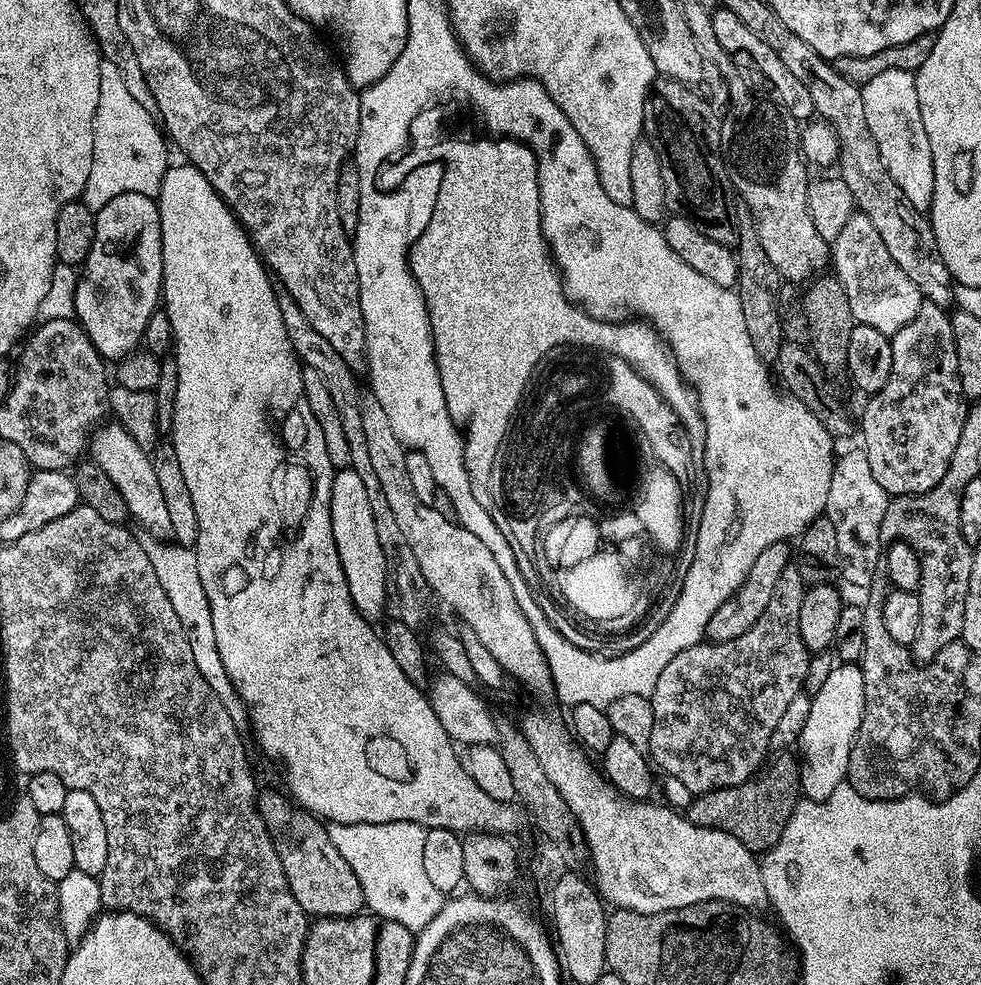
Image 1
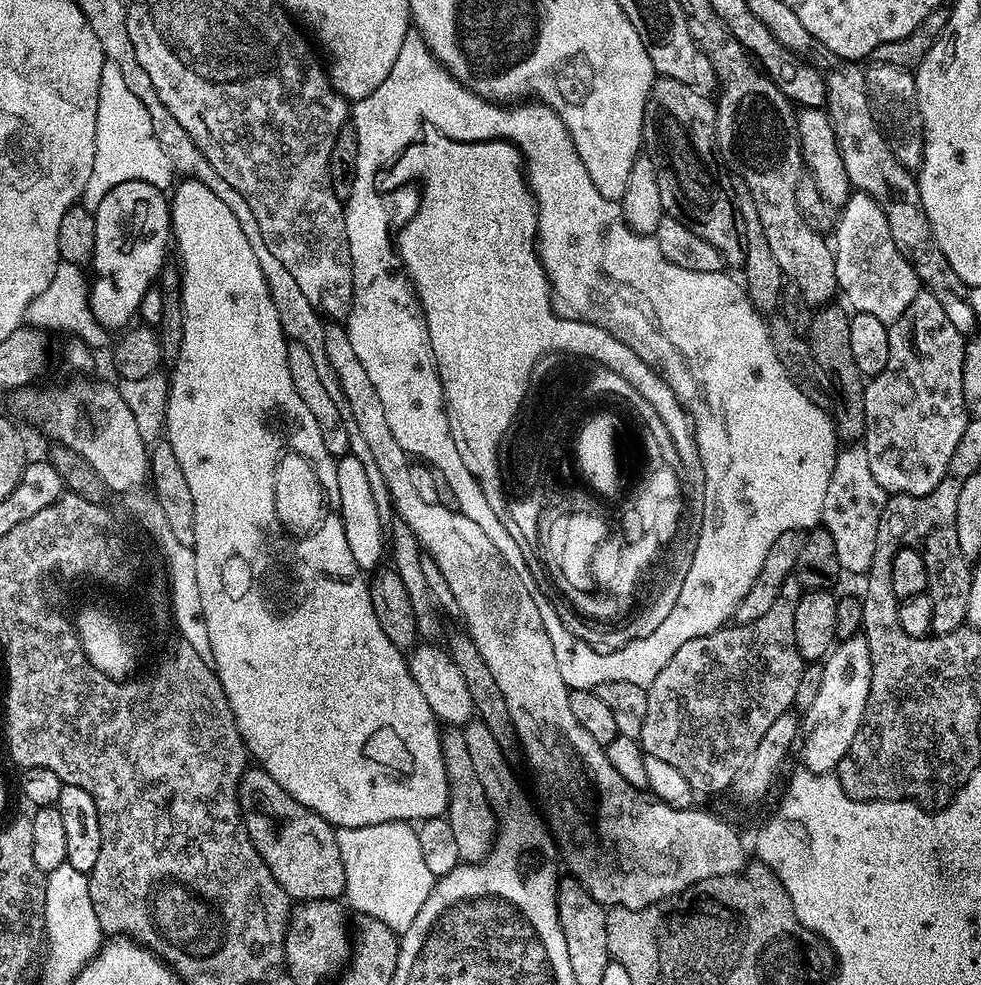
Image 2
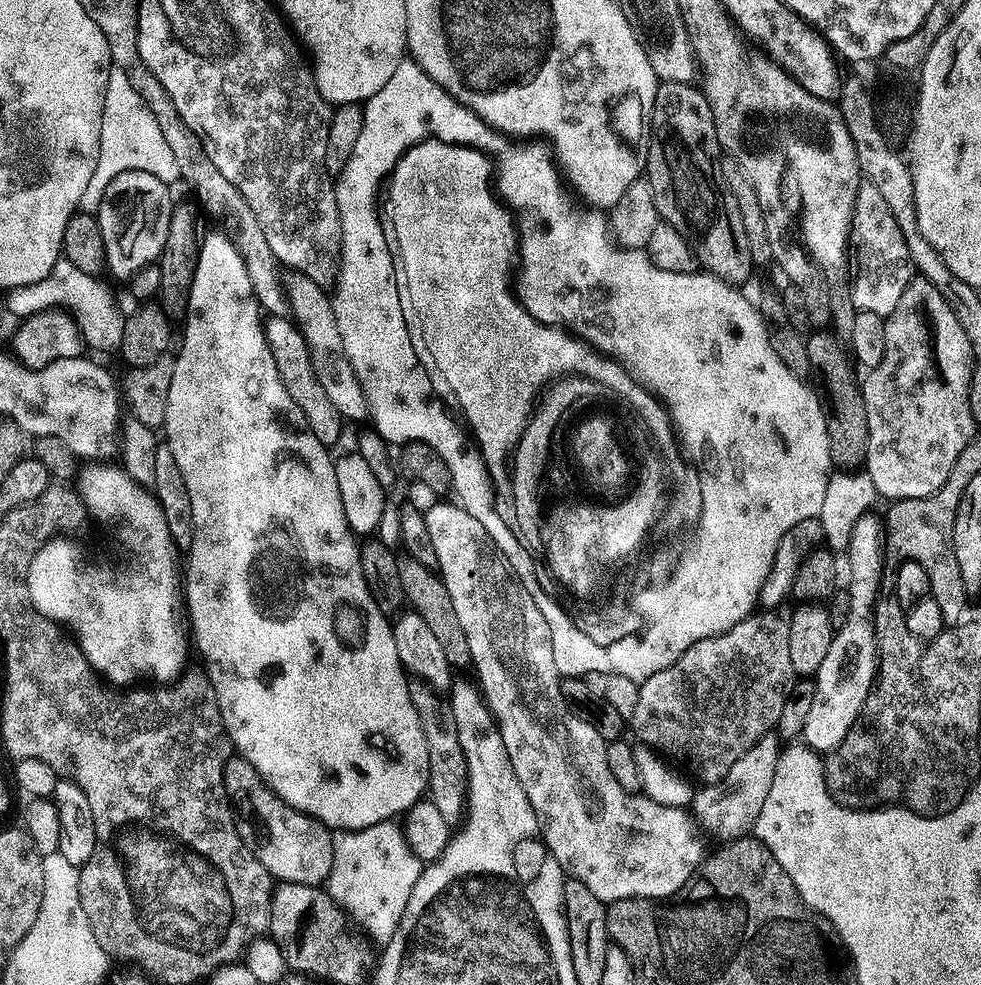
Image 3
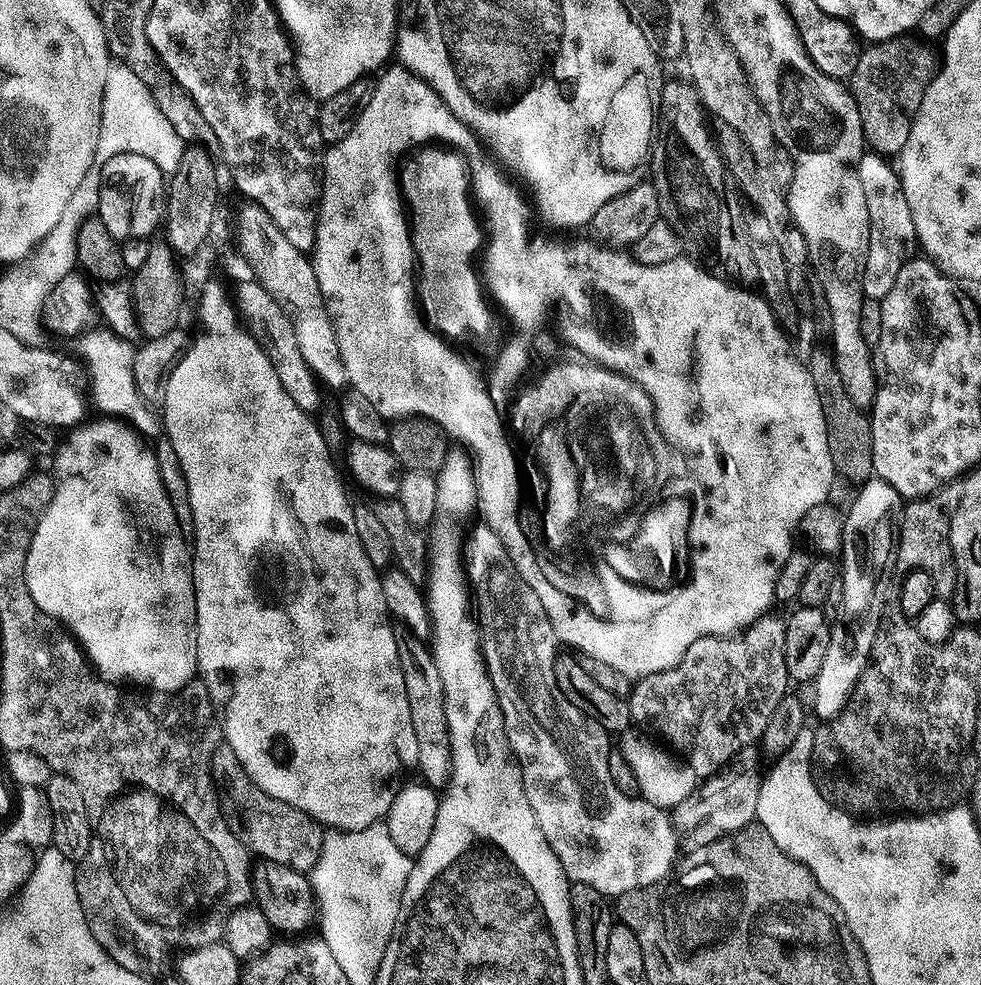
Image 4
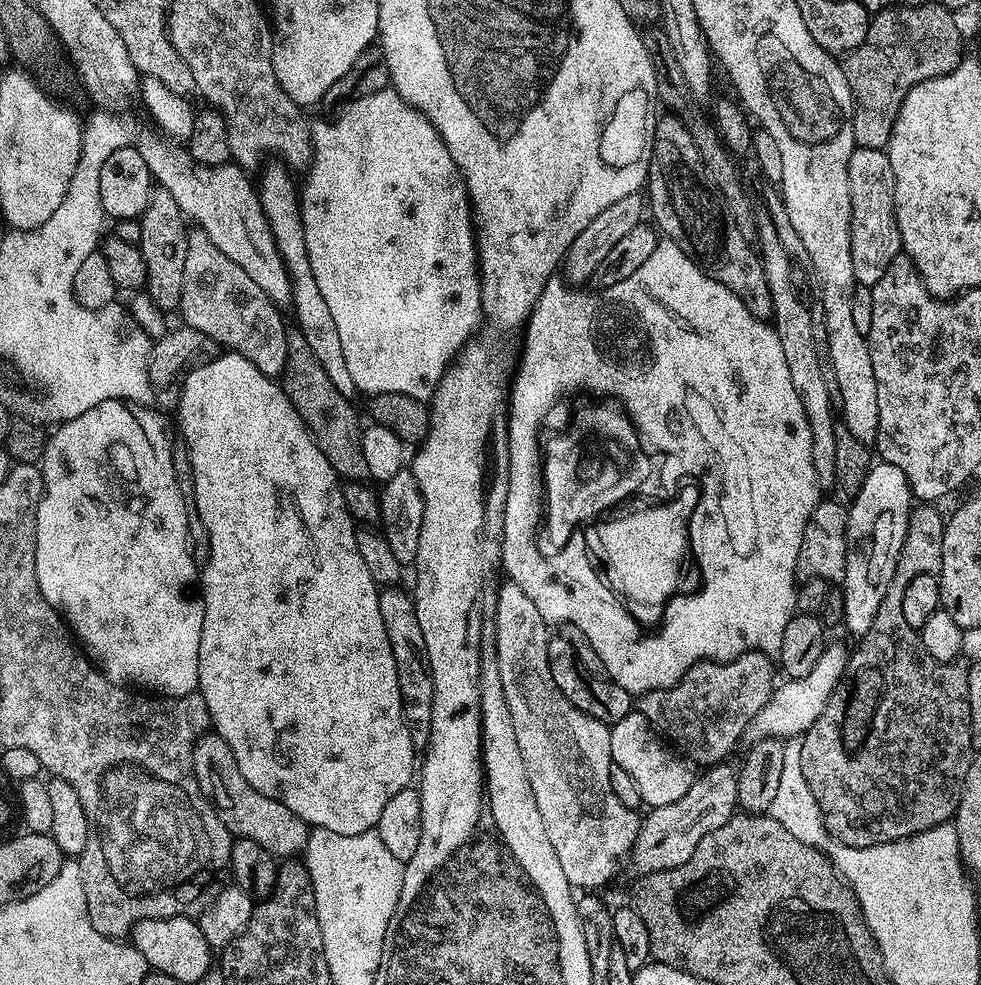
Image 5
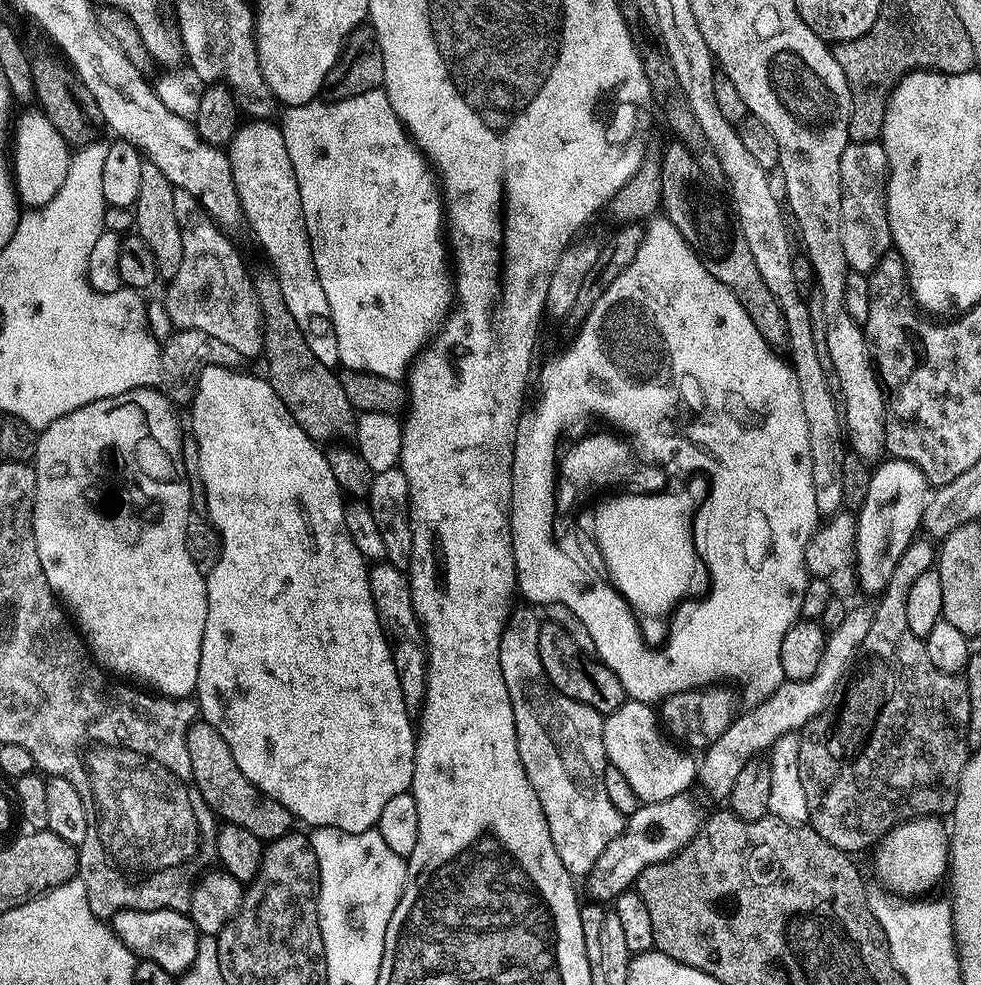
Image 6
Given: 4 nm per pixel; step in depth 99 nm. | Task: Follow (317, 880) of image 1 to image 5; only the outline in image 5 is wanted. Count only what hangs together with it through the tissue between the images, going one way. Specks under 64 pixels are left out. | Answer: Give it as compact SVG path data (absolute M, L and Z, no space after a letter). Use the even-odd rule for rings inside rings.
M215 730L205 732L194 746L192 761L202 794L212 803L212 809L228 827L233 837L258 842L262 850L277 858L299 857L303 853L305 846L308 845L310 831L308 823L298 818L294 810L282 806L282 802L262 794L262 790L254 790L254 786L246 782L242 770L238 770L234 750L230 750L230 742L226 742L226 738L219 736Z

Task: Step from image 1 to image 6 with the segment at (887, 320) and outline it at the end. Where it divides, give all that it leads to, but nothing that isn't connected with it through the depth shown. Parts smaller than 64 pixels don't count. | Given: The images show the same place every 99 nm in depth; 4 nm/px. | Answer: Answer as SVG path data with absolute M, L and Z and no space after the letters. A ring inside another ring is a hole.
M874 140L857 144L850 142L846 150L842 150L840 193L842 254L846 254L846 262L853 273L867 274L892 248L888 221L888 159L883 144Z

